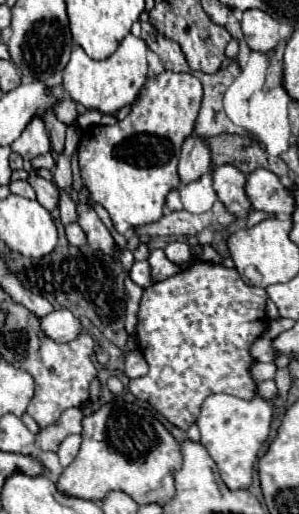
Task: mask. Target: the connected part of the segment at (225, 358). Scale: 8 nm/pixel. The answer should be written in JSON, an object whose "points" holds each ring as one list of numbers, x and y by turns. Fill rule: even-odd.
{"points":[[199,260,187,270,181,270,167,280,155,282,143,292,137,324,139,350,149,364,149,372,141,378,129,380,129,390,139,400,153,404,171,424,183,430,187,430,189,424,195,422,199,408,209,394,225,392,239,398,251,398,255,394,255,384,249,378,249,368,253,364,249,346,267,328,265,302,267,292,263,288,247,286,235,268,229,270,225,266]]}

